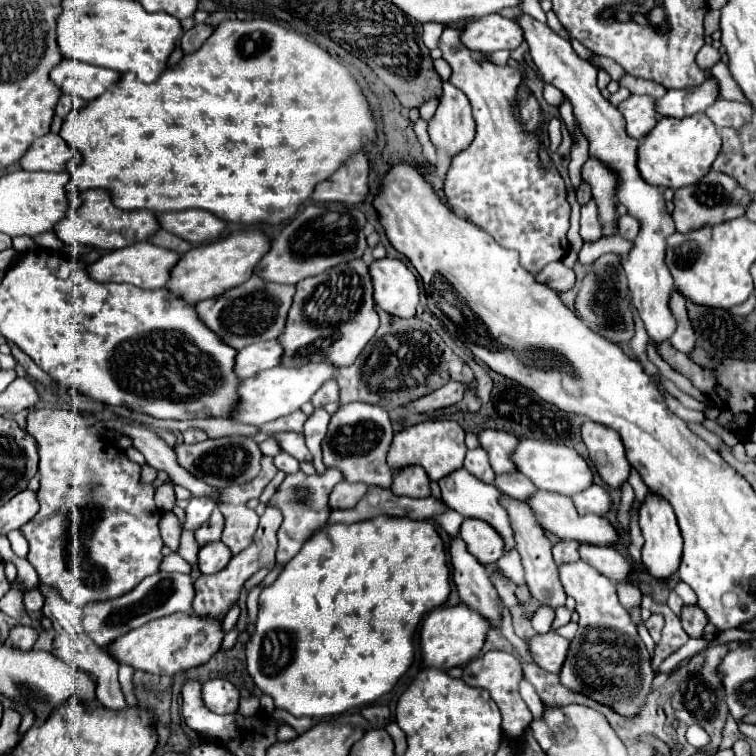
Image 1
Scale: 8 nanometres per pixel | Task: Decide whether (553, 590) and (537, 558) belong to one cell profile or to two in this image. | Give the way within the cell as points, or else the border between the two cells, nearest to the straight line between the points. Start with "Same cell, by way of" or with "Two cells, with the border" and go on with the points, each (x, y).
Same cell, by way of (538, 574)

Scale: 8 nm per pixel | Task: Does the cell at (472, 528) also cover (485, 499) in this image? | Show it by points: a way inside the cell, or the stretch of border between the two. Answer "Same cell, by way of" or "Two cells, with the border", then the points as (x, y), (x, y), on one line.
Two cells, with the border (464, 520), (480, 519), (482, 522), (488, 523), (501, 536), (502, 542), (504, 542), (504, 552)

